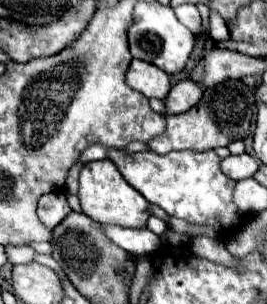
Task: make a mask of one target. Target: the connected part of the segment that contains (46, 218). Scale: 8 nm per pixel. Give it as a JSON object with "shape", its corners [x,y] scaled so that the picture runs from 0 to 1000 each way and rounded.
{"shape":[[[176,635],[146,655],[139,707],[146,707],[154,734],[184,753],[213,747],[251,714],[258,694],[266,694],[266,681],[251,674],[243,635]]]}

